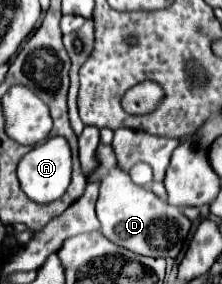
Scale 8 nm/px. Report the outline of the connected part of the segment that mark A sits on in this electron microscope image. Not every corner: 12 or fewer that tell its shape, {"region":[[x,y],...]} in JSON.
{"region":[[63,137],[33,147],[19,163],[21,189],[51,203],[71,183]]}

